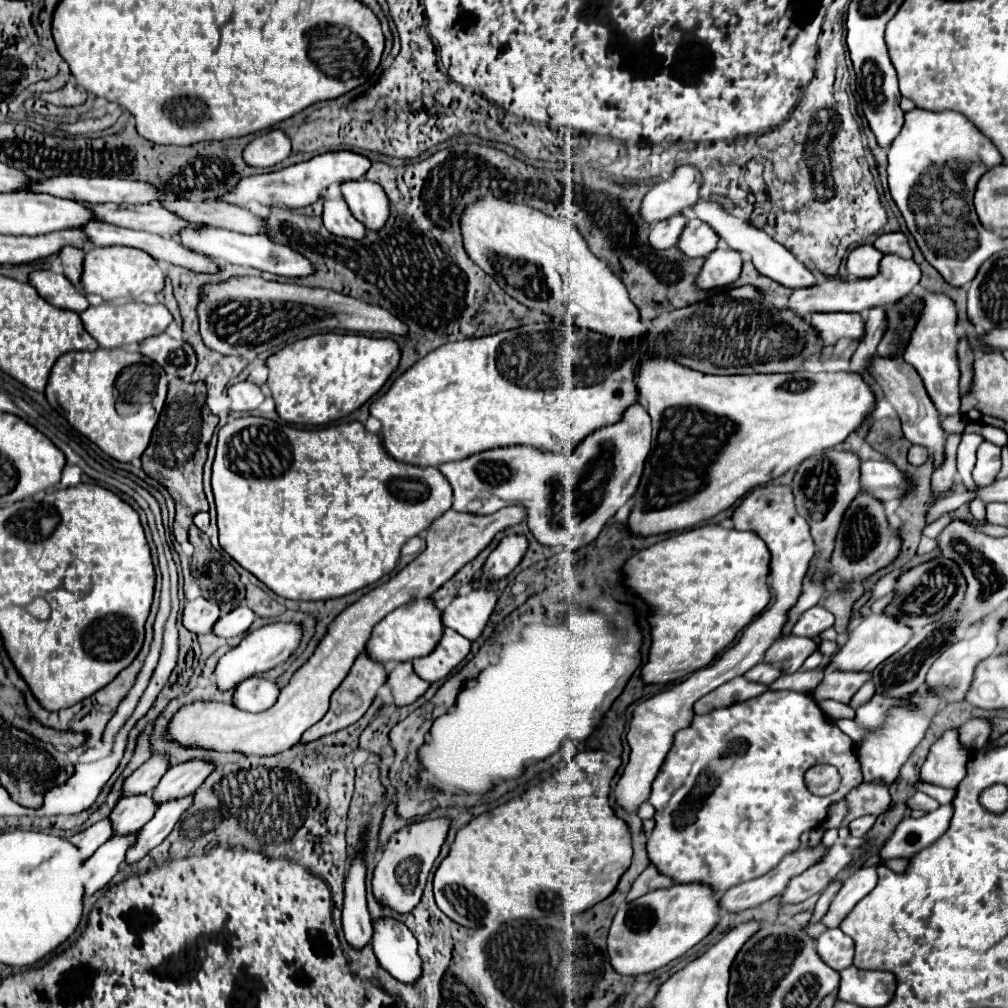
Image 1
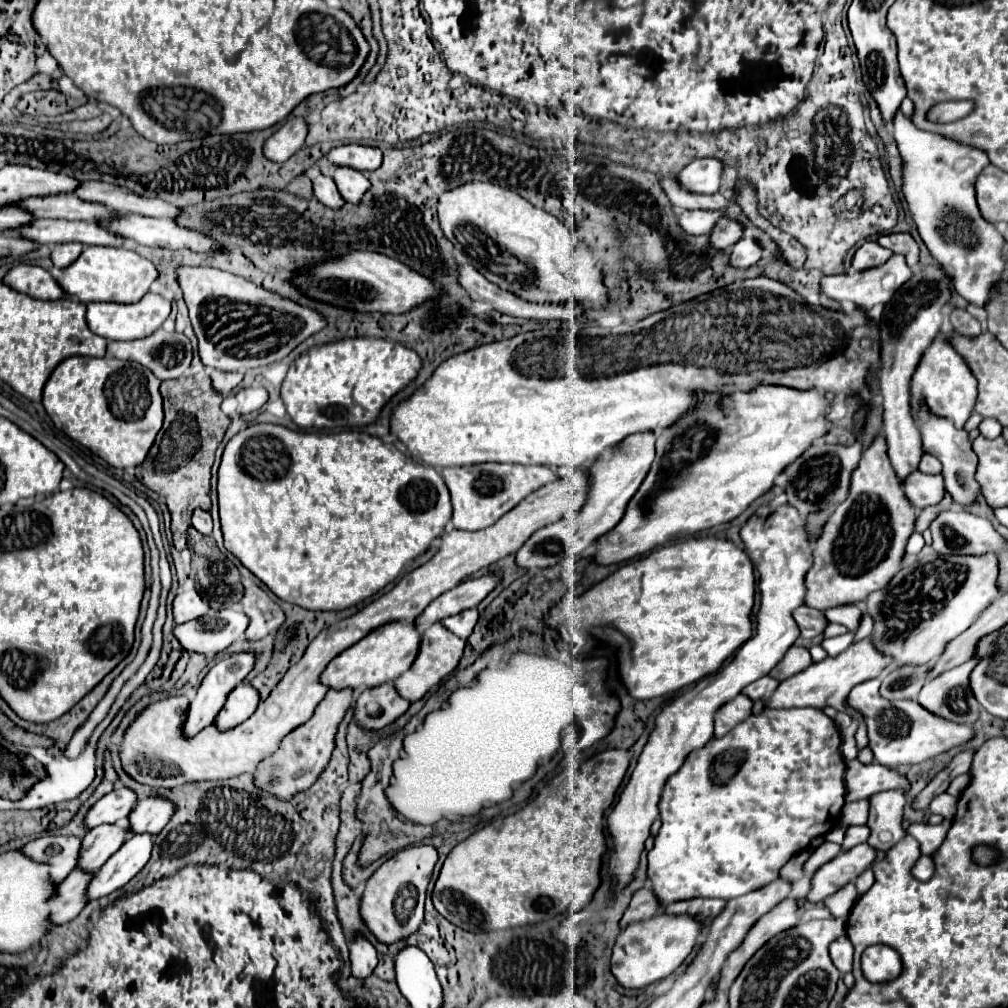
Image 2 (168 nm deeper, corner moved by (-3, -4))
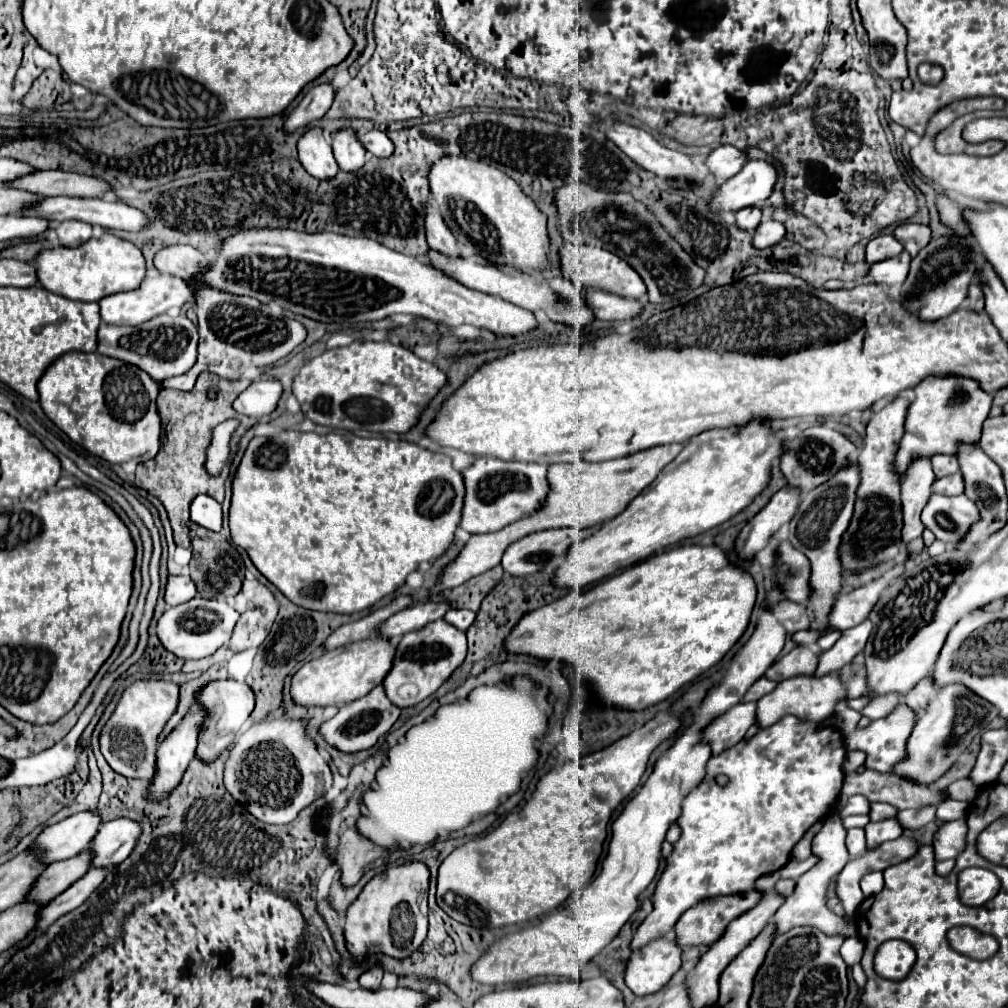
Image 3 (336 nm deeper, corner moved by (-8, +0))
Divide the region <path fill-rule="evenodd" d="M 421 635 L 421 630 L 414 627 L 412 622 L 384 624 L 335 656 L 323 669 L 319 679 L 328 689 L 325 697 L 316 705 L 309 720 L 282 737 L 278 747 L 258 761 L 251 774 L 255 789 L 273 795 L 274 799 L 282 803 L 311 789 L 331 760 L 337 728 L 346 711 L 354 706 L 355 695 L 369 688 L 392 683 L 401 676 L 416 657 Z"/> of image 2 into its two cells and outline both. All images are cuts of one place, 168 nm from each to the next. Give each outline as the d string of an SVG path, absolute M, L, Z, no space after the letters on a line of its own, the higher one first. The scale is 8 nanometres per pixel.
M412 622L384 624L335 656L323 669L319 682L330 690L352 689L355 695L369 688L392 683L410 667L416 657L421 635L421 630L414 627Z
M328 689L309 720L282 737L278 747L269 756L258 761L251 774L255 789L262 791L263 794L273 795L274 799L282 803L300 795L304 790L311 789L331 760L337 728L346 711L354 706L354 699L355 693L352 689L341 691Z

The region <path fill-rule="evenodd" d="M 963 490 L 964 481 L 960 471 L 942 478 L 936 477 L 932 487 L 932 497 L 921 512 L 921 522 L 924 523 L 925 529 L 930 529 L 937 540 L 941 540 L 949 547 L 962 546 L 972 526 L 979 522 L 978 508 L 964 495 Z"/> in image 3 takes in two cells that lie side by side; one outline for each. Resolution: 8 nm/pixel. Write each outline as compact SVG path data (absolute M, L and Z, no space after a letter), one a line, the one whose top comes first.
M960 471L942 478L936 477L932 487L932 493L938 493L941 496L959 496L963 490L964 481Z
M932 493L921 512L921 522L937 540L949 547L962 546L972 526L979 522L979 511L964 493L959 496L941 496Z

